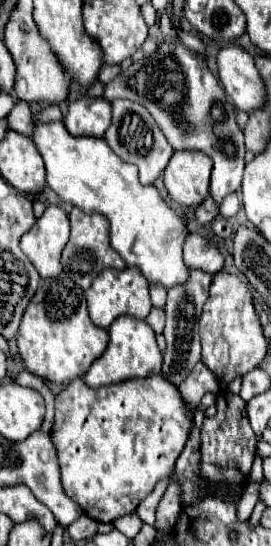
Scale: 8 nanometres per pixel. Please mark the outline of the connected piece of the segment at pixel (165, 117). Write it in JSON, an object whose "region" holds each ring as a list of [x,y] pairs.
{"region":[[[162,42],[158,52],[144,60],[144,66],[134,64],[128,72],[110,82],[108,94],[104,96],[108,102],[122,98],[140,102],[160,124],[160,130],[174,150],[198,150],[210,156],[214,160],[210,196],[218,206],[228,194],[240,190],[244,172],[244,144],[242,130],[234,120],[234,104],[226,100],[226,92],[222,92],[204,58],[200,58],[196,52],[186,50],[178,42]]]}

